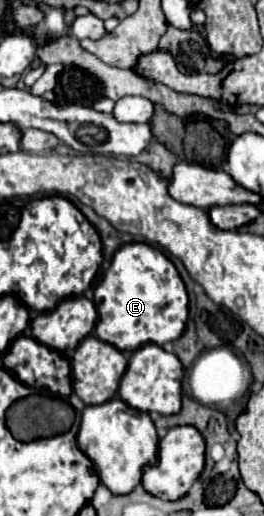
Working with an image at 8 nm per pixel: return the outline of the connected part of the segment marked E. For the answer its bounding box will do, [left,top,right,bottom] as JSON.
[95,243,189,353]

